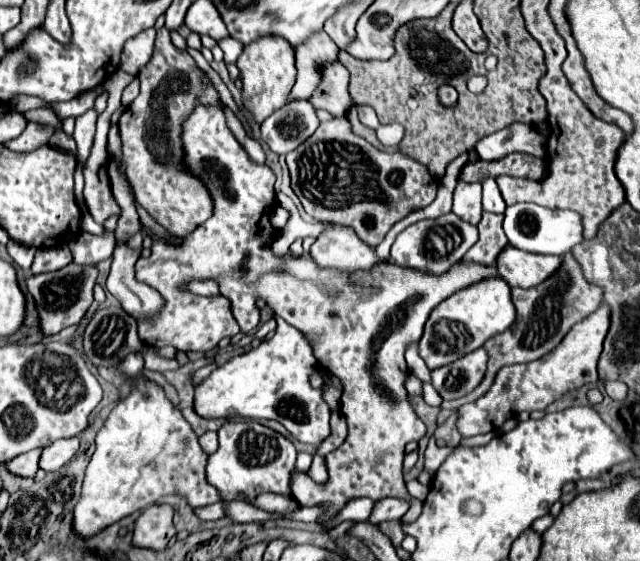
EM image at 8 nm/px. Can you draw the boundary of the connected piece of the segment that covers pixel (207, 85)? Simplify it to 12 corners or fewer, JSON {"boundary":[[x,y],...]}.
{"boundary":[[168,28],[120,118],[136,200],[186,238],[212,194],[186,166],[182,122],[224,108]]}

